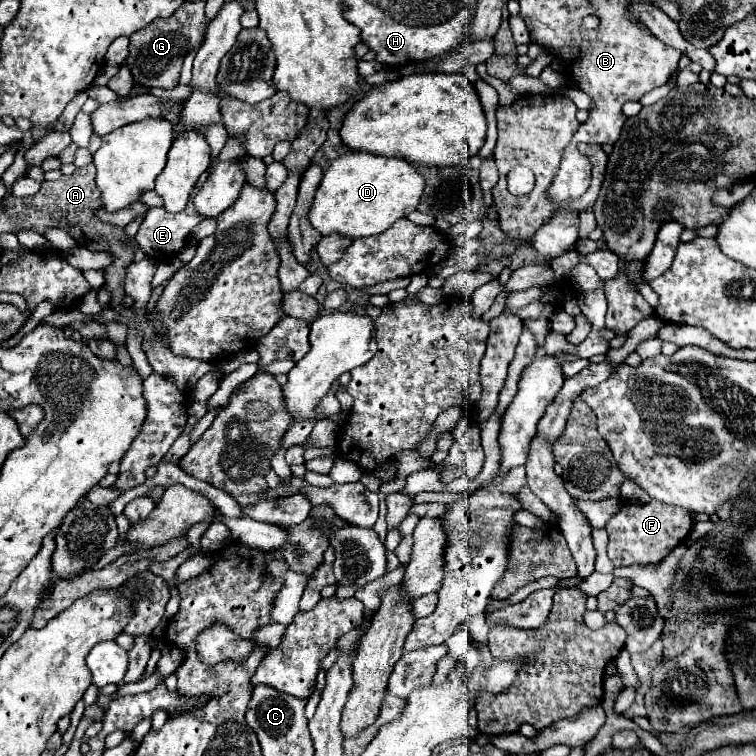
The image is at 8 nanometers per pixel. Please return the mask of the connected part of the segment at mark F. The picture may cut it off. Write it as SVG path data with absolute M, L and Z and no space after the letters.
M651 501L647 505L639 503L623 503L621 509L607 521L607 533L609 533L609 545L607 555L615 567L625 565L649 565L659 563L663 557L667 557L691 531L693 519L689 517L687 509L677 509L671 505L663 505L659 501Z

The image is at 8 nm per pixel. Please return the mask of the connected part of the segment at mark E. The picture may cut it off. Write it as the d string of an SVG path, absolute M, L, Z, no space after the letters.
M195 187L191 191L187 209L177 215L167 213L163 207L149 209L145 213L145 219L143 219L135 239L141 245L141 251L149 259L175 257L183 249L185 239L191 233L191 229L203 221L203 217L195 211L195 205L193 205L193 195L197 191L199 191L199 187Z

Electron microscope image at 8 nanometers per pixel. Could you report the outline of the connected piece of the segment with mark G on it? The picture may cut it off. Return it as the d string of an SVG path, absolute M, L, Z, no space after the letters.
M185 1L181 5L181 9L177 9L177 13L173 13L173 17L157 19L153 23L149 23L145 29L139 29L137 33L133 33L129 37L131 43L129 43L129 55L127 55L125 63L131 69L135 81L141 85L151 83L151 87L159 87L159 89L173 89L179 83L179 73L181 73L181 65L183 65L185 55L201 41L203 31L205 31L205 3L203 1L199 1L199 3Z

